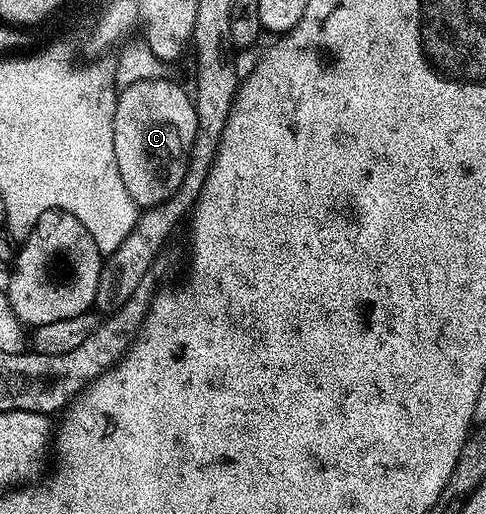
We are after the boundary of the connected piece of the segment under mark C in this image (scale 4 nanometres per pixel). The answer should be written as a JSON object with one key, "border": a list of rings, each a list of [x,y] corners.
{"border":[[[171,77],[158,79],[139,79],[121,89],[116,95],[116,111],[114,112],[114,156],[118,160],[118,172],[122,172],[122,184],[126,184],[126,192],[141,207],[154,208],[159,202],[165,202],[182,184],[182,176],[186,176],[188,153],[194,144],[194,132],[198,128],[196,104],[191,93],[188,94]]]}

